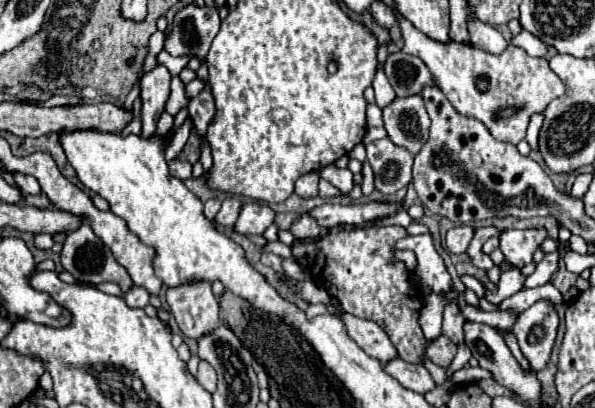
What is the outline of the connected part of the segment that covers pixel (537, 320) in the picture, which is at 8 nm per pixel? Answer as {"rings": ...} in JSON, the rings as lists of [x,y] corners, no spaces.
{"rings":[[[537,301],[519,315],[513,327],[513,335],[517,339],[521,353],[529,359],[531,369],[539,371],[547,365],[557,325],[559,315],[555,313],[549,301]]]}

